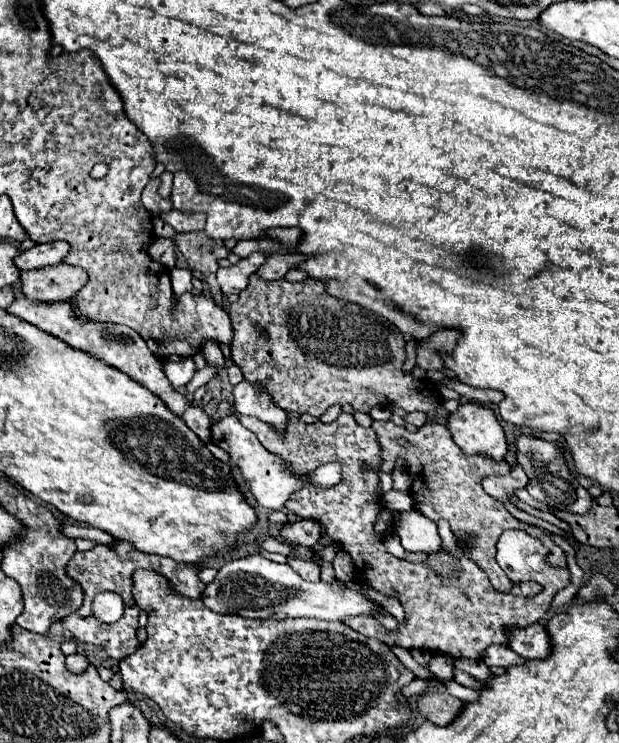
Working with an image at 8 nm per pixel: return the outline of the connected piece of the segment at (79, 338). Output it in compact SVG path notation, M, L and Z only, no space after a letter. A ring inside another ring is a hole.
M21 298L21 300L15 300L7 310L11 314L27 320L29 324L35 324L37 328L43 328L45 332L51 332L53 336L65 340L73 348L79 348L79 350L91 354L93 358L105 360L107 364L115 366L117 370L129 374L133 380L141 382L147 390L151 390L153 394L157 394L167 404L169 410L173 410L175 414L179 414L179 418L183 418L183 422L203 442L209 442L209 438L211 438L211 418L203 412L203 408L199 404L193 404L187 396L183 396L179 392L173 392L173 388L169 388L169 380L163 374L163 362L157 360L149 352L145 340L133 328L121 326L121 324L93 324L93 322L83 322L83 320L79 320L79 318L73 316L73 310L71 310L71 306L67 302L37 304L37 302L31 302L27 298Z

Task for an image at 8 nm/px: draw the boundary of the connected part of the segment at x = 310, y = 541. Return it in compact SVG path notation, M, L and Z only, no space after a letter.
M295 520L281 526L279 536L289 546L303 546L311 550L313 546L317 546L317 537L320 532L321 526L317 524L317 520Z

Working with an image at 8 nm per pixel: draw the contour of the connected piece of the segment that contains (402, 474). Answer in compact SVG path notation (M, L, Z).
M393 470L393 488L407 492L411 488L411 478L405 470Z

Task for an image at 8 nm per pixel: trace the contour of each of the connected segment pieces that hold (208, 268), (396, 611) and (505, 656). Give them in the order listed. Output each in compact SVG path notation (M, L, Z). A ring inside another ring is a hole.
M153 218L155 236L171 238L177 250L187 258L189 270L199 270L201 274L213 274L219 270L217 260L227 258L227 248L221 240L209 238L205 232L189 232L181 234L163 224L161 218Z
M353 578L353 582L355 584L359 584L361 588L363 588L363 592L367 594L367 596L371 596L375 602L379 602L379 604L383 605L383 607L392 614L392 616L399 622L403 623L405 620L405 612L401 605L401 603L391 597L385 596L385 594L381 594L381 592L377 592L377 590L371 590L371 588L367 588L367 584L363 584L363 580L361 578Z
M489 646L485 650L485 658L483 662L491 668L491 666L501 666L501 668L511 668L511 666L519 666L525 664L525 658L521 658L519 654L515 654L511 648L501 648L501 646Z

